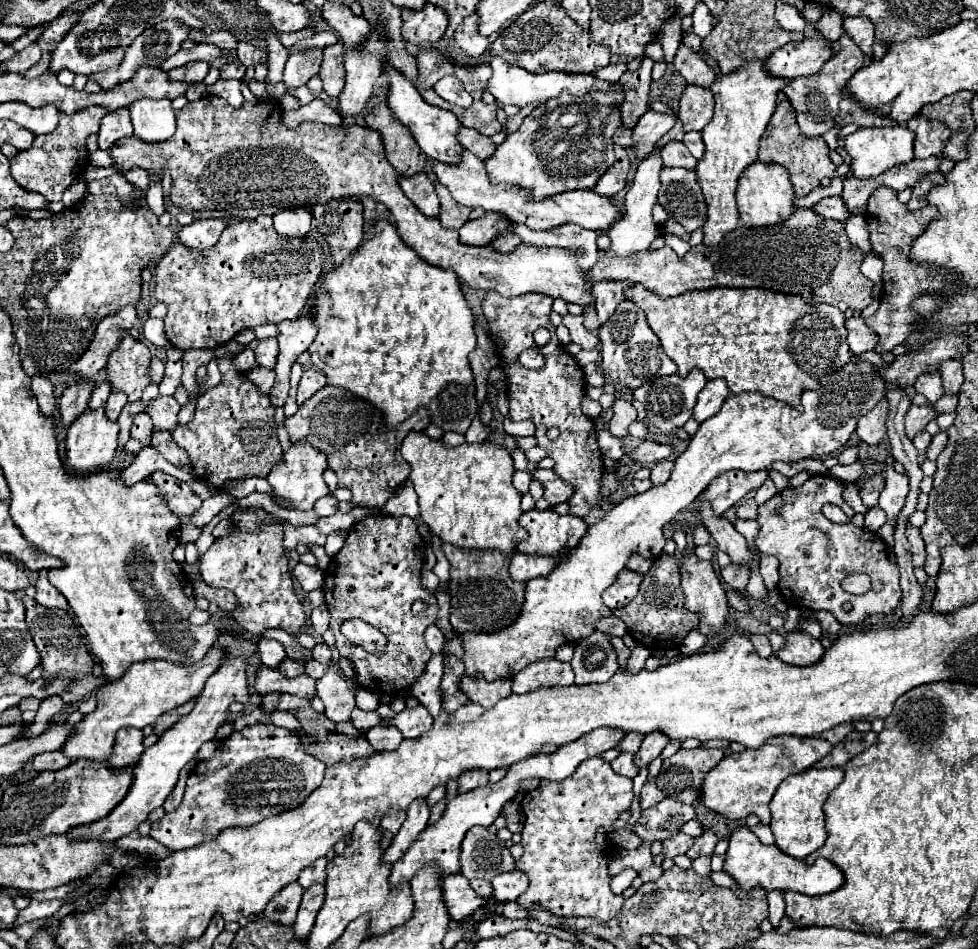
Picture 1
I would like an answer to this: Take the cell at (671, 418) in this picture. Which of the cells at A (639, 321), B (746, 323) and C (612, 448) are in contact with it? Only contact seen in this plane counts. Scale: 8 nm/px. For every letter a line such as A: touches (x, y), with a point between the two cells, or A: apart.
A: touches (655, 378)
B: touches (691, 370)
C: apart

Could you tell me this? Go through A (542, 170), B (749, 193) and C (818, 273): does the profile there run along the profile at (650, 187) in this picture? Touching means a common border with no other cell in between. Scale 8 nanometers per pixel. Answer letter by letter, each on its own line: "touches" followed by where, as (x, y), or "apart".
A: apart
B: apart
C: touches (626, 256)

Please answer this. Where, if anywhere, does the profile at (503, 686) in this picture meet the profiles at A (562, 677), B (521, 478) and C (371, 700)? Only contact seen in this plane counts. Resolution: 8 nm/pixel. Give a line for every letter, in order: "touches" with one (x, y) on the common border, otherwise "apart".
A: touches (511, 685)
B: apart
C: apart

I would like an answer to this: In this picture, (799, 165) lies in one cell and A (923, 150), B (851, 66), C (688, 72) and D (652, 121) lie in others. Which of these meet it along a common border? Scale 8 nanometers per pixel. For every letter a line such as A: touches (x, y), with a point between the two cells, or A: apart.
A: apart
B: touches (796, 118)
C: apart
D: apart

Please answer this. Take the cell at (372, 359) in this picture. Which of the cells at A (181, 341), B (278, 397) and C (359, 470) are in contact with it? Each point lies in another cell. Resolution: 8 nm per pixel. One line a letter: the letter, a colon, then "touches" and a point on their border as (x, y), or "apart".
A: touches (313, 291)
B: touches (314, 325)
C: touches (368, 401)

